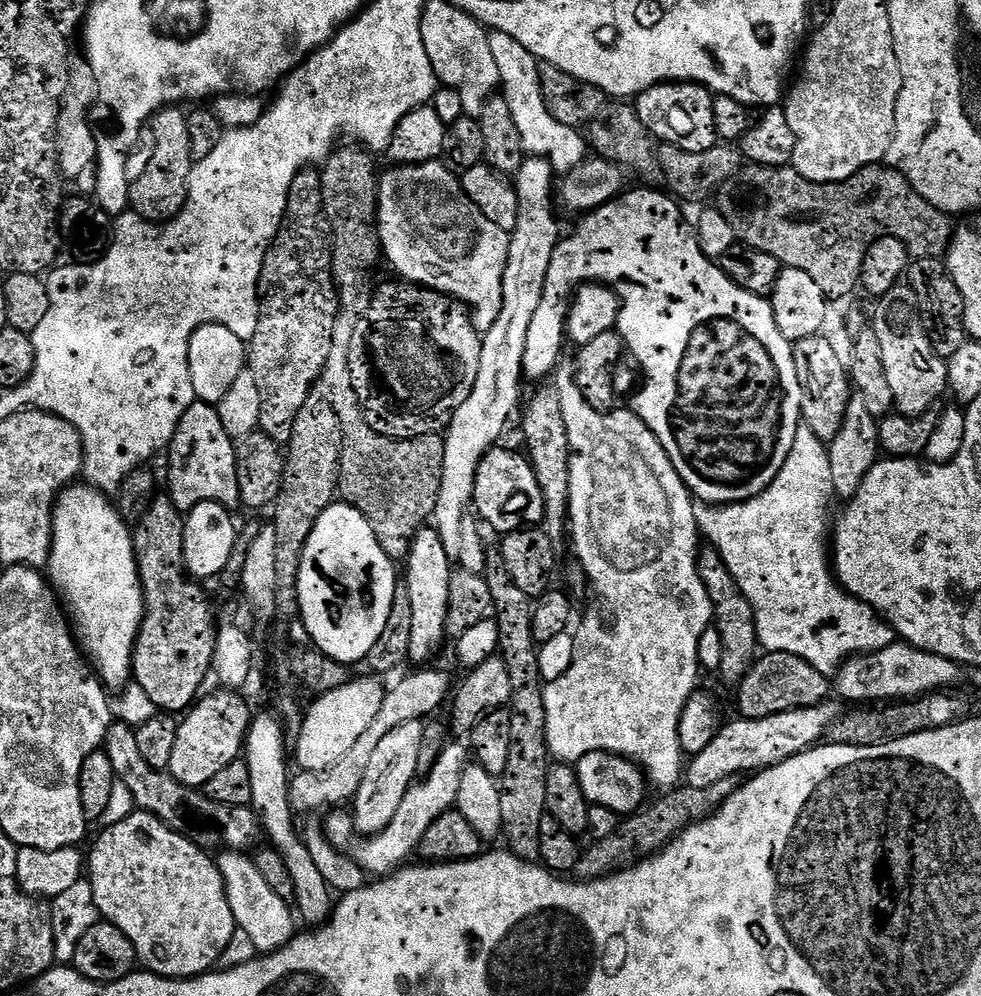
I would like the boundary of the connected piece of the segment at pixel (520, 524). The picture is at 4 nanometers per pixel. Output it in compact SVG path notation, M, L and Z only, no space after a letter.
M505 446L491 448L482 458L478 466L478 474L474 482L472 504L475 515L485 520L497 534L517 532L525 526L540 526L544 522L544 499L538 486L538 478L534 478L532 463L527 455L511 452Z

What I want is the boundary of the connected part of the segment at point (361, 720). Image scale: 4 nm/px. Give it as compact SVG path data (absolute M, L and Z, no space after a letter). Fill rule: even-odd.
M371 675L364 676L361 680L349 679L346 686L338 686L338 690L330 690L324 696L317 696L311 701L312 705L304 712L304 725L300 731L300 737L295 740L296 760L299 767L305 772L317 772L334 766L350 749L354 742L366 734L370 722L378 710L382 710L385 685L380 685Z

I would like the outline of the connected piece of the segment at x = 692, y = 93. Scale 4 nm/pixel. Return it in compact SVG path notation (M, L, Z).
M669 82L655 84L635 97L634 107L638 118L652 132L657 141L673 144L687 152L705 152L717 147L718 137L714 126L714 96L701 84Z

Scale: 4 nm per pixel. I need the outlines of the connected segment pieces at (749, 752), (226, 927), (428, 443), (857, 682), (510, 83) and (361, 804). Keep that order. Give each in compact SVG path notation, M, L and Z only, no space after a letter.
M825 702L813 708L786 710L782 714L774 714L761 720L736 718L733 724L725 723L714 742L710 742L706 750L691 757L686 768L687 783L693 788L714 786L714 782L739 777L740 771L752 774L757 770L772 768L791 756L797 756L799 752L806 752L809 748L819 745L831 729L832 723L842 715L842 708L832 703Z
M134 810L122 822L107 825L103 830L105 832L97 838L92 853L89 851L86 856L86 872L90 877L94 902L97 904L101 917L107 923L118 926L118 930L122 930L122 934L126 934L126 938L130 938L130 942L134 942L136 959L147 971L154 972L158 976L166 976L169 980L190 980L194 976L202 976L213 971L219 965L222 950L226 950L226 946L230 946L230 942L238 930L236 919L230 910L230 902L226 898L224 879L215 859L205 849L197 846L193 840L188 840L172 828L167 828L157 816L149 812Z
M359 147L342 148L333 151L320 172L324 219L330 225L330 239L334 245L332 277L336 279L340 297L340 317L336 319L330 358L322 377L334 414L338 414L338 422L342 422L344 435L338 492L343 503L357 508L366 522L370 522L382 550L386 550L392 561L404 562L416 533L433 519L436 510L446 458L444 436L419 436L413 440L386 438L368 425L360 408L360 399L350 378L350 342L354 330L368 312L373 287L368 275L382 260L380 231L376 228L378 171L371 151Z
M897 642L886 646L886 650L869 652L862 656L853 656L844 662L835 677L834 684L848 700L857 700L857 705L864 706L867 700L876 702L903 702L918 696L926 696L929 692L951 689L960 680L961 665L952 660L942 658L938 654L930 654L912 644Z
M489 31L488 41L494 62L498 62L502 95L510 106L510 114L514 114L518 134L522 134L525 153L528 156L547 156L553 169L560 174L567 174L584 163L590 152L589 145L577 129L558 122L548 112L540 89L540 69L536 57L530 54L530 50L526 50L526 46L514 42L510 34Z
M411 720L398 730L390 730L386 738L374 750L370 763L366 765L366 774L362 774L362 786L358 786L356 796L350 801L350 815L355 828L361 837L377 836L398 814L402 798L406 798L418 776L418 753L421 752L421 741L424 724Z

